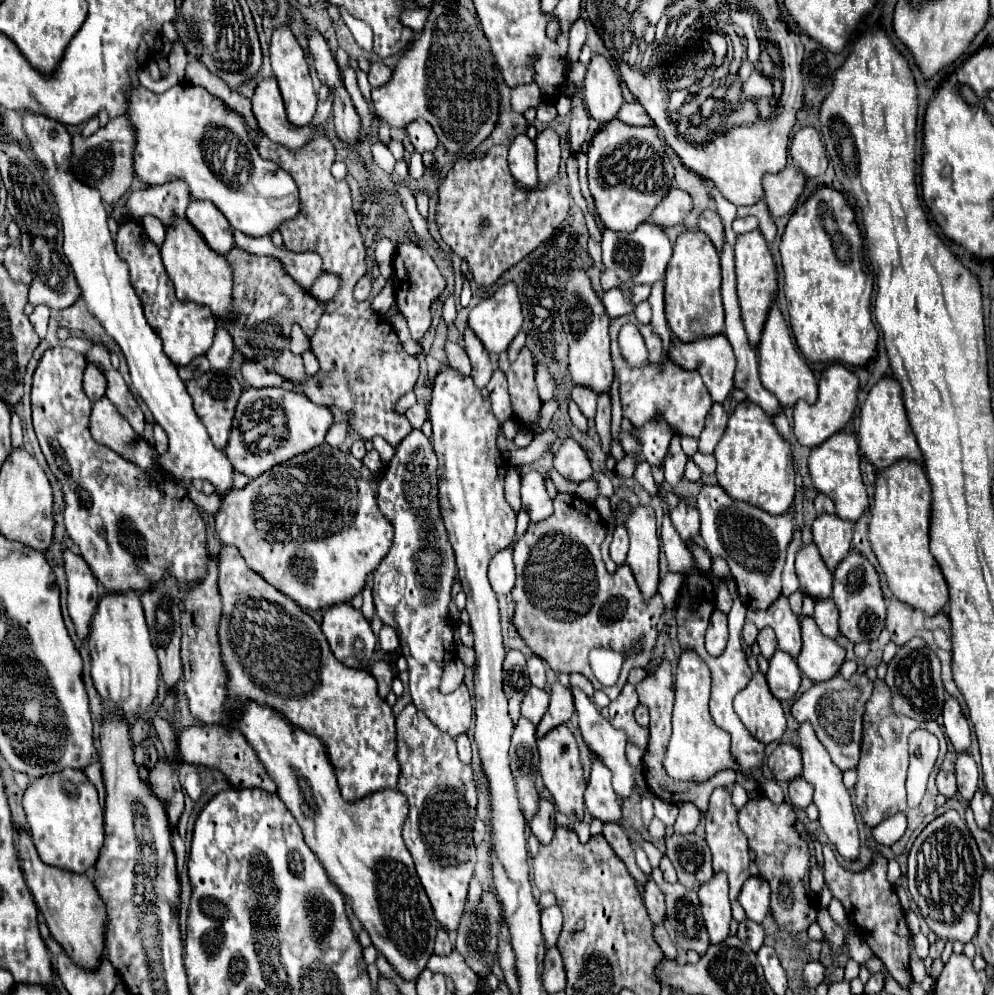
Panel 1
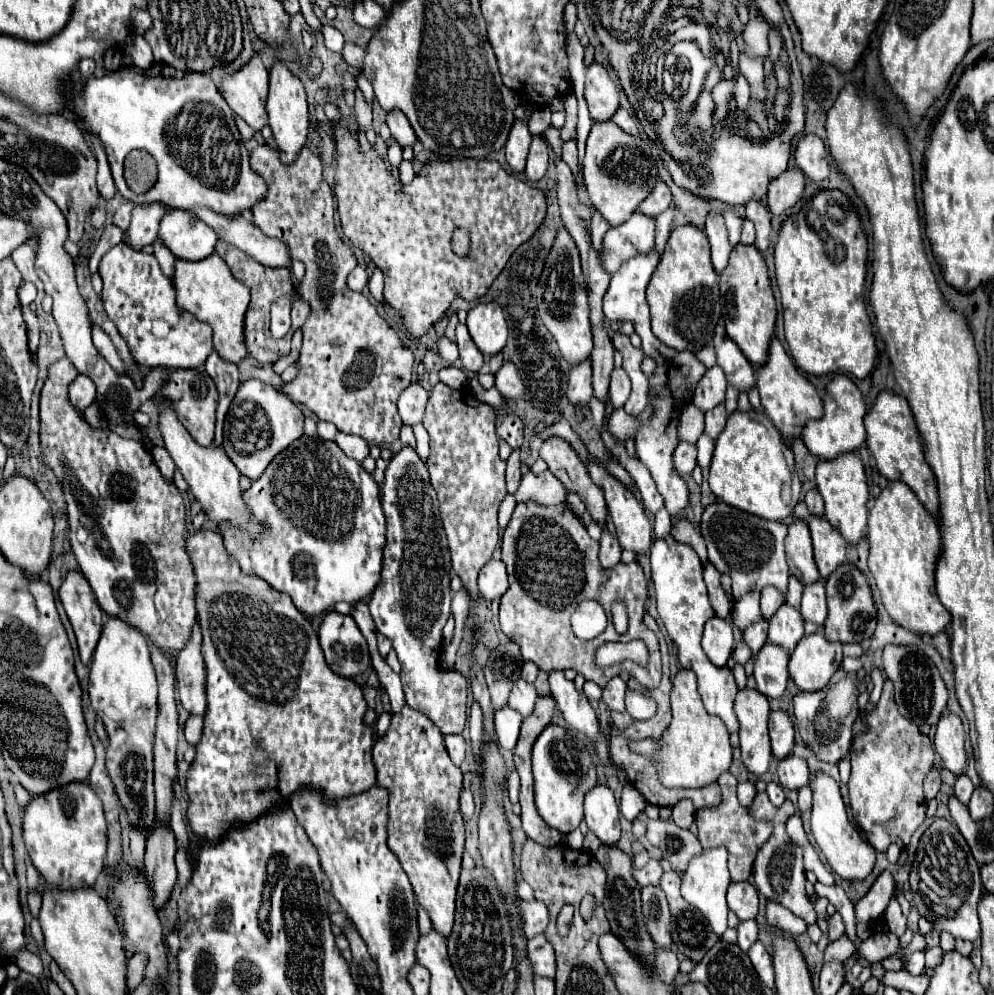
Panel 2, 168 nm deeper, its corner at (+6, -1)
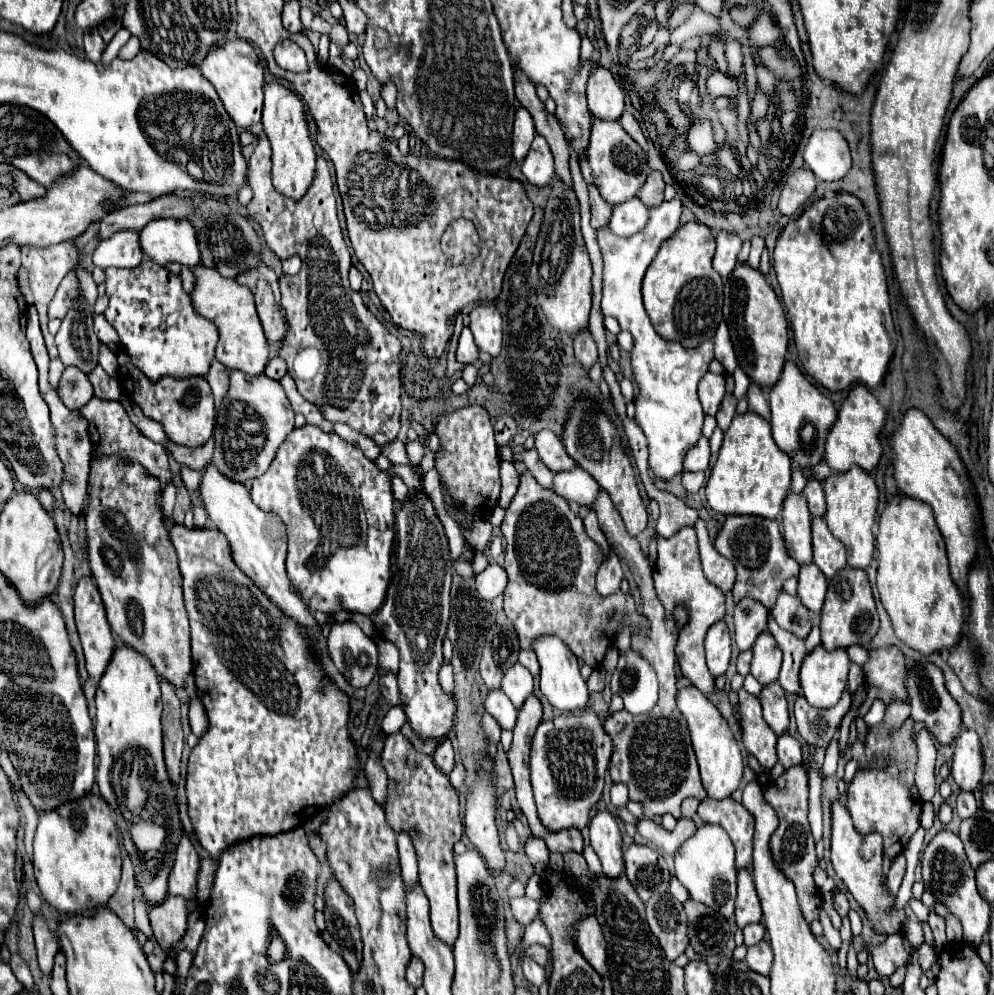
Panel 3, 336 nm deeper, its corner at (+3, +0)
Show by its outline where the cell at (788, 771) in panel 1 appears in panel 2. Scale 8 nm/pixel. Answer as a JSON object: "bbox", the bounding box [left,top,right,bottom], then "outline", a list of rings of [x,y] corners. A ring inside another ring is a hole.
{"bbox":[768,711,794,761],"outline":[[[772,711],[770,721],[768,721],[768,729],[770,729],[770,739],[772,739],[772,755],[774,755],[774,759],[782,761],[788,755],[792,755],[794,727],[792,727],[790,717],[784,711]]]}

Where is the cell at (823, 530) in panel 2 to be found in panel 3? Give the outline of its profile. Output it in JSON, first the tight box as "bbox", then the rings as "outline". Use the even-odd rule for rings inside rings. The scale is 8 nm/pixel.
{"bbox":[813,518,847,580],"outline":[[[813,518],[813,562],[827,580],[847,566],[845,548],[841,548],[841,542],[831,534],[823,518]]]}

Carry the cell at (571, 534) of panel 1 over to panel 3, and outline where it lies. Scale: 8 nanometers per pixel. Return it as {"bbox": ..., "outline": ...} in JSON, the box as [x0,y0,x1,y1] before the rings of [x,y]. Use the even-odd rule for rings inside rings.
{"bbox":[501,472,647,668],"outline":[[[529,472],[519,476],[519,490],[505,512],[501,532],[505,538],[503,568],[509,576],[509,584],[505,588],[505,614],[515,626],[521,648],[531,648],[535,636],[539,634],[555,634],[565,640],[583,664],[597,668],[603,662],[621,620],[627,620],[627,624],[647,626],[647,620],[635,612],[631,596],[625,596],[623,592],[601,596],[595,590],[595,572],[601,566],[599,558],[603,560],[601,548],[587,536],[583,520],[571,512],[569,504],[553,490],[543,488]]]}

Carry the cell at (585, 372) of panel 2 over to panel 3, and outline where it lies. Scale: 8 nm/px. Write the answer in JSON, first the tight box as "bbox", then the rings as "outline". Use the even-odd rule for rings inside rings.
{"bbox":[573,330,597,370],"outline":[[[589,330],[577,332],[573,342],[575,342],[575,358],[589,370],[593,366],[593,362],[597,360],[597,344],[595,344],[591,332]]]}

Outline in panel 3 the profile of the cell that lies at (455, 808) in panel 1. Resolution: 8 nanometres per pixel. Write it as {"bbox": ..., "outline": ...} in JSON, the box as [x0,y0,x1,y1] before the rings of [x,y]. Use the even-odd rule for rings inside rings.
{"bbox":[383,734,463,946],"outline":[[[391,734],[383,748],[383,766],[389,776],[389,800],[385,816],[395,832],[407,832],[417,848],[419,882],[429,900],[429,916],[433,932],[447,946],[453,946],[459,936],[457,886],[453,868],[453,844],[461,840],[463,824],[459,818],[459,796],[447,774],[437,770],[431,756],[417,752],[401,734]]]}

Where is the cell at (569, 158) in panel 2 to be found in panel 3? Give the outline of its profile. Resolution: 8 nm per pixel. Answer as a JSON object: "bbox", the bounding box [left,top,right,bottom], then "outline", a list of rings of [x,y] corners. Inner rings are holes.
{"bbox":[589,186,613,230],"outline":[[[595,186],[589,188],[589,196],[591,196],[591,226],[595,230],[599,228],[609,228],[609,220],[613,214],[613,206],[609,206],[597,192]]]}

